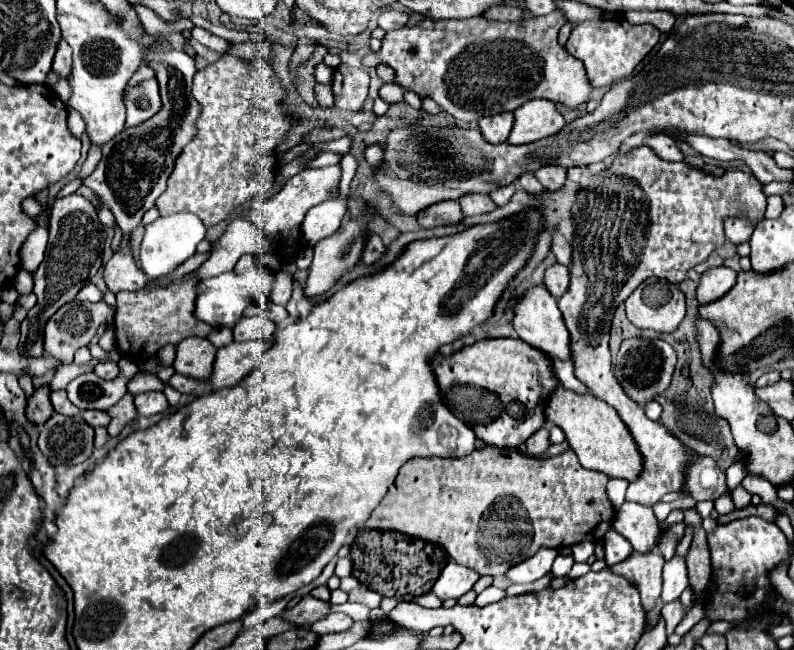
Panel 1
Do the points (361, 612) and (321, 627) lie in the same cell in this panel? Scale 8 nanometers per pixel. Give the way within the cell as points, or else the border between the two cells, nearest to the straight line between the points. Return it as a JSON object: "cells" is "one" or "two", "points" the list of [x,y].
{"cells":"two","points":[[331,612],[343,612],[344,614],[348,614],[348,616],[350,616],[355,622]]}

